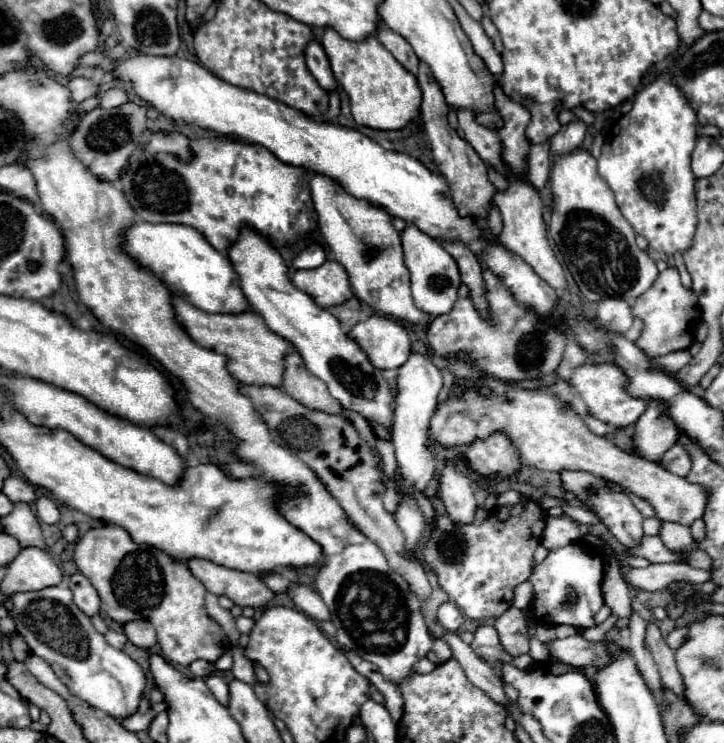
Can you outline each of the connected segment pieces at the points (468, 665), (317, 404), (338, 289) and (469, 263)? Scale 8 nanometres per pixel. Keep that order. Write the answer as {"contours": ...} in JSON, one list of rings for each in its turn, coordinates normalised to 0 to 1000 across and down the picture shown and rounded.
{"contours":[[[[613,851],[608,859],[622,869],[624,886],[633,888],[633,894],[635,894],[638,902],[644,904],[646,915],[649,915],[655,923],[666,926],[682,945],[688,945],[688,948],[693,948],[693,950],[702,950],[702,948],[699,948],[696,929],[693,929],[693,918],[691,918],[691,913],[680,904],[680,899],[677,899],[666,886],[660,886],[660,883],[652,878],[652,872],[633,859],[633,853]]],[[[406,471],[392,479],[392,509],[387,525],[428,552],[442,552],[461,560],[472,555],[472,544],[456,533],[445,511],[425,501],[417,482]]],[[[453,350],[434,363],[409,363],[403,380],[417,393],[423,393],[442,415],[475,409],[489,398],[481,380],[481,366],[461,350]]],[[[610,326],[610,331],[627,345],[633,361],[635,361],[635,371],[638,371],[638,382],[646,385],[655,415],[663,420],[663,425],[669,431],[677,431],[677,412],[671,404],[671,382],[666,374],[666,358],[660,353],[660,347],[635,326]]]]}

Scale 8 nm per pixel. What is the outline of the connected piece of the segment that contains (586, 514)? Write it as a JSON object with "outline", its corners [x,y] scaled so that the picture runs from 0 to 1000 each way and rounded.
{"outline":[[[785,681],[779,686],[779,692],[785,692],[798,705],[826,705],[826,697],[823,697],[820,689],[807,686],[807,684],[798,684],[798,681]]]}

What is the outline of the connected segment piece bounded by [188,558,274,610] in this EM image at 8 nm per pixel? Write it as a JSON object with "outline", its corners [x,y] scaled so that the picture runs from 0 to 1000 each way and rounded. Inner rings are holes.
{"outline":[[[276,751],[260,754],[260,764],[268,770],[268,775],[273,775],[287,797],[298,802],[315,802],[331,818],[345,816],[359,821],[367,818],[367,813],[378,805],[378,797],[354,773],[318,767]]]}

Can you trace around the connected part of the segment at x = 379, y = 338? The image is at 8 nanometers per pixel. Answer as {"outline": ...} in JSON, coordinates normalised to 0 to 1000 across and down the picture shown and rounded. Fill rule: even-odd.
{"outline":[[[517,423],[506,433],[494,433],[481,452],[503,471],[511,490],[522,498],[552,495],[569,474],[564,447],[533,425]]]}

